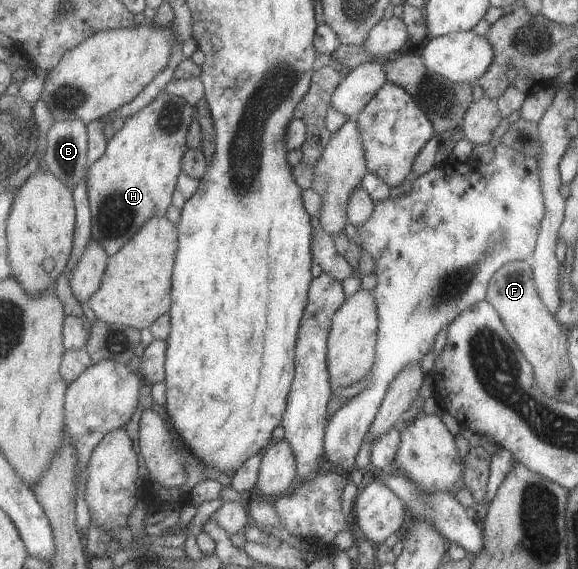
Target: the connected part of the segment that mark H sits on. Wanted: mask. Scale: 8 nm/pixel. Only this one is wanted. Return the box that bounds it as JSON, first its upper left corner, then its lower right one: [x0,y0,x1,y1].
[89,92,198,256]

